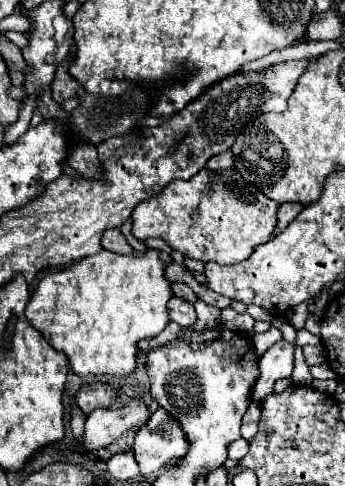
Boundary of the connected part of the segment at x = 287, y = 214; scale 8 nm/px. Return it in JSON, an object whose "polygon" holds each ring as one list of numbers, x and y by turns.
{"polygon":[[284,203,284,205,280,205,280,211,278,211,278,233,284,231,284,229,290,225,290,221,292,221,304,207,306,207,304,203]]}

